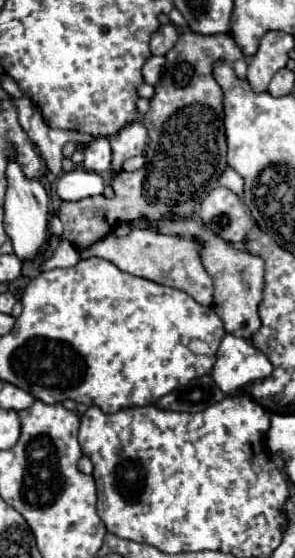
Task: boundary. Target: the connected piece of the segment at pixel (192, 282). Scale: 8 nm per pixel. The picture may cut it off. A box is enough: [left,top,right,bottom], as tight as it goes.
[79,228,213,306]

